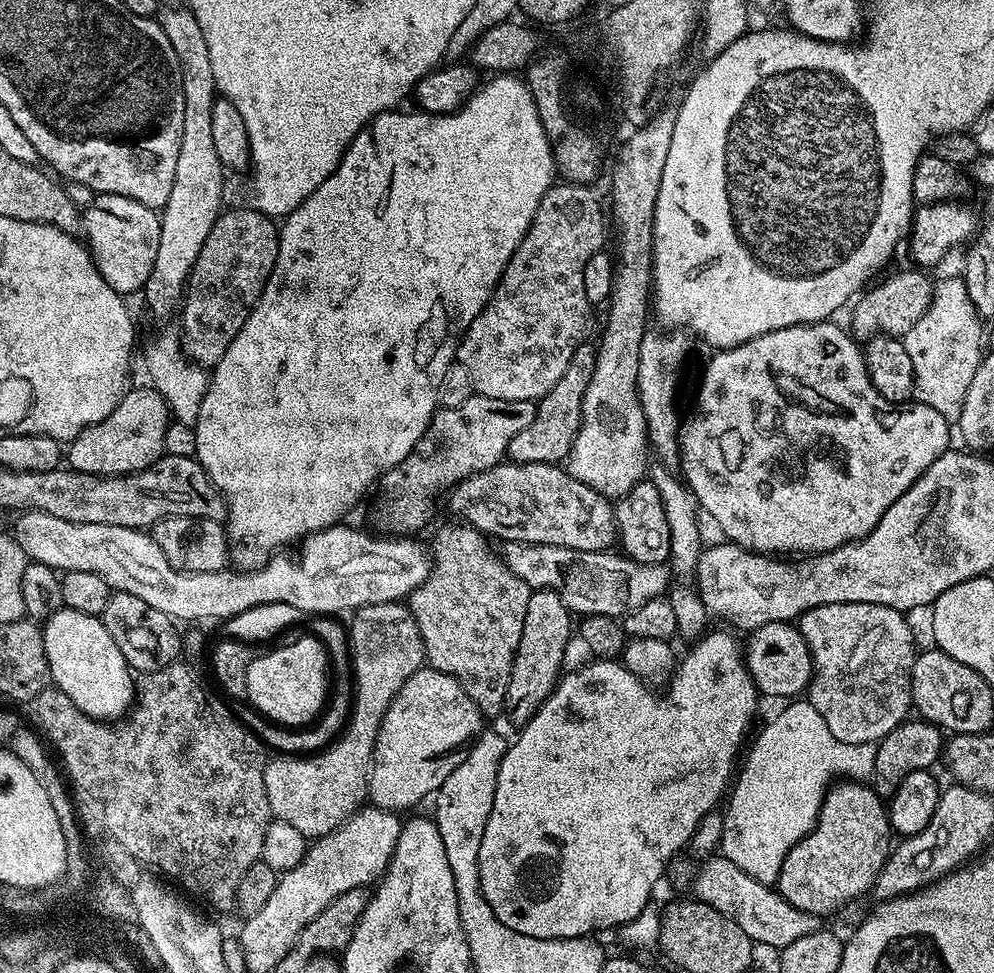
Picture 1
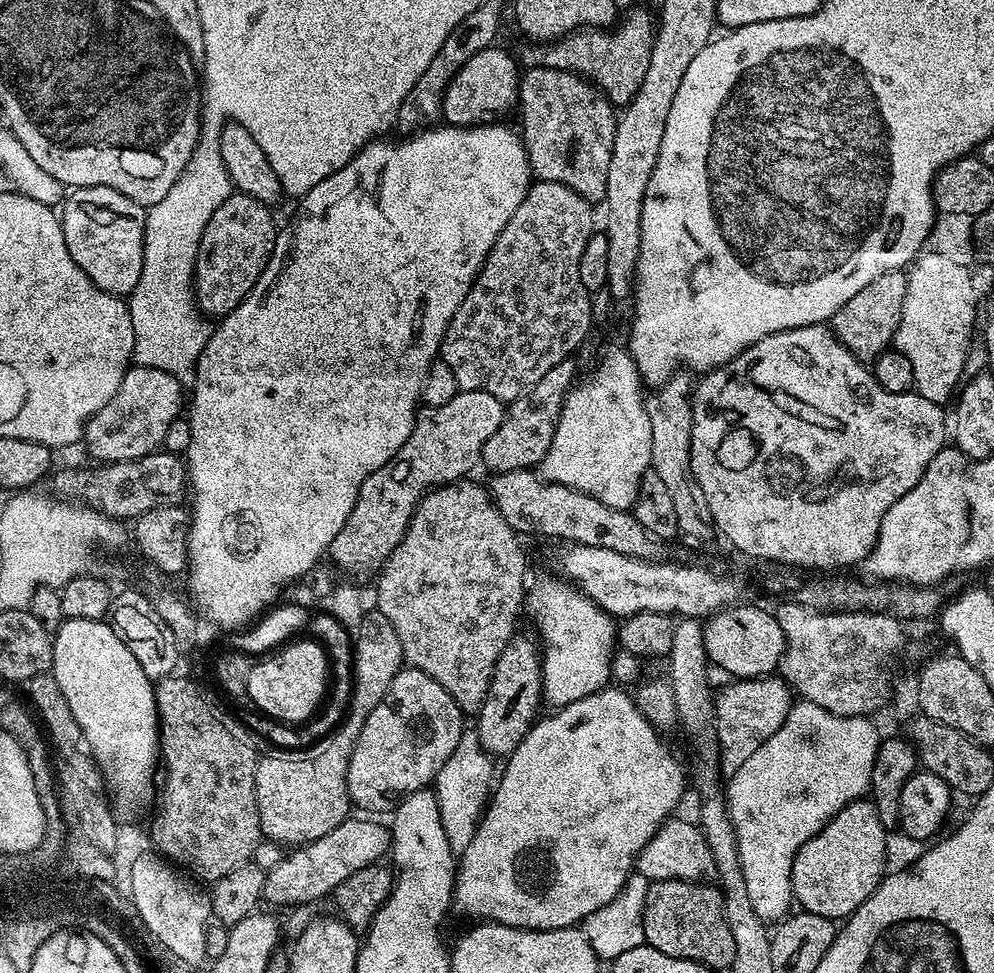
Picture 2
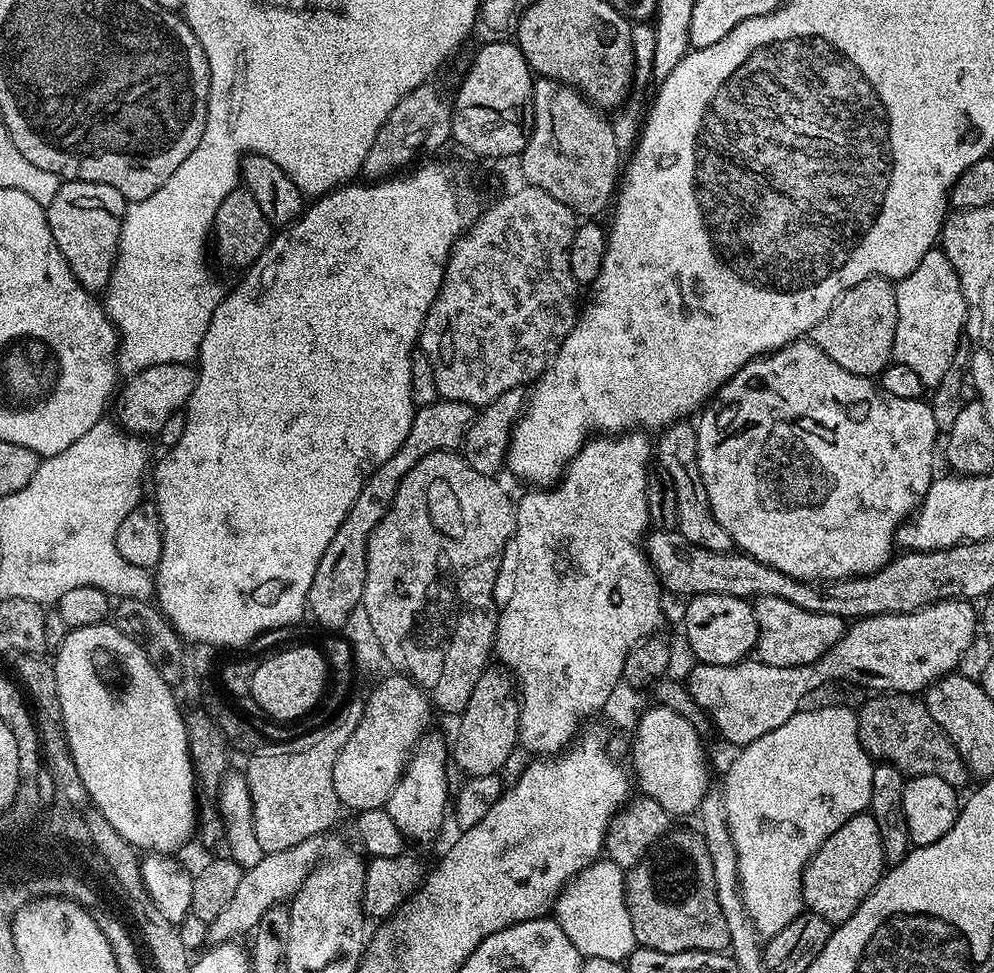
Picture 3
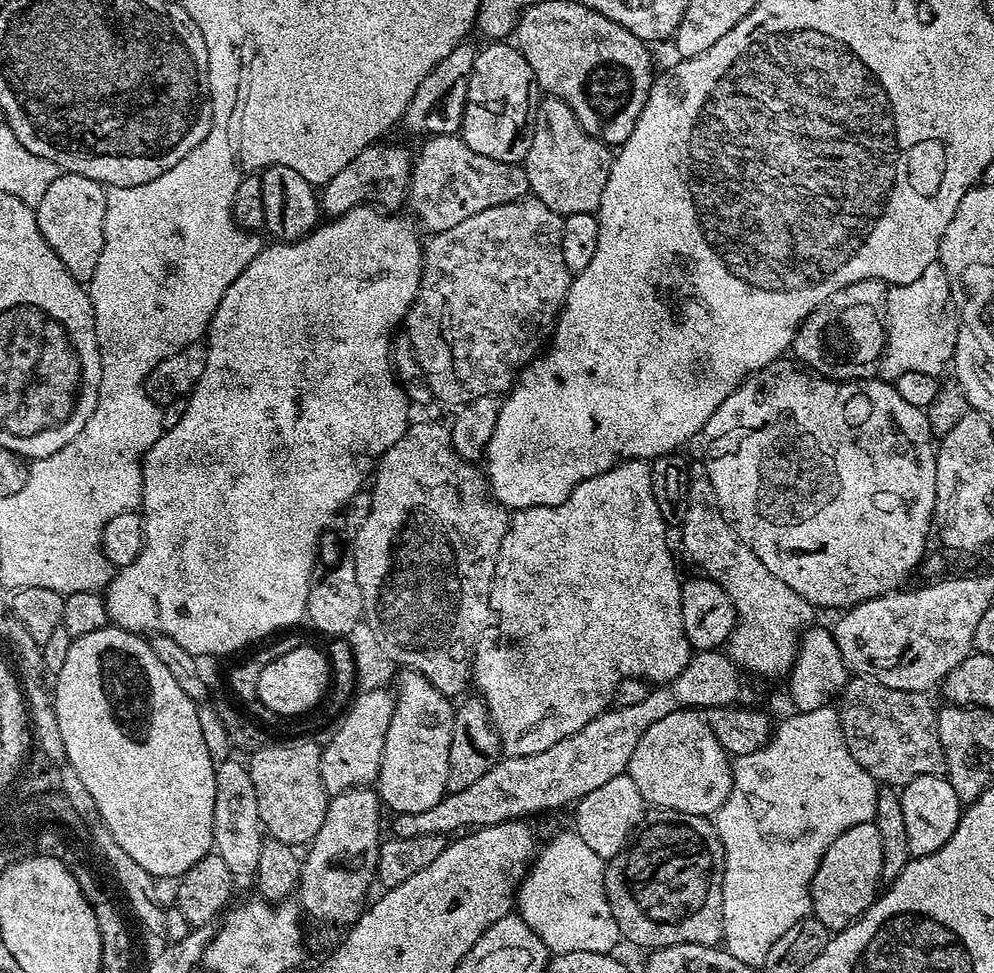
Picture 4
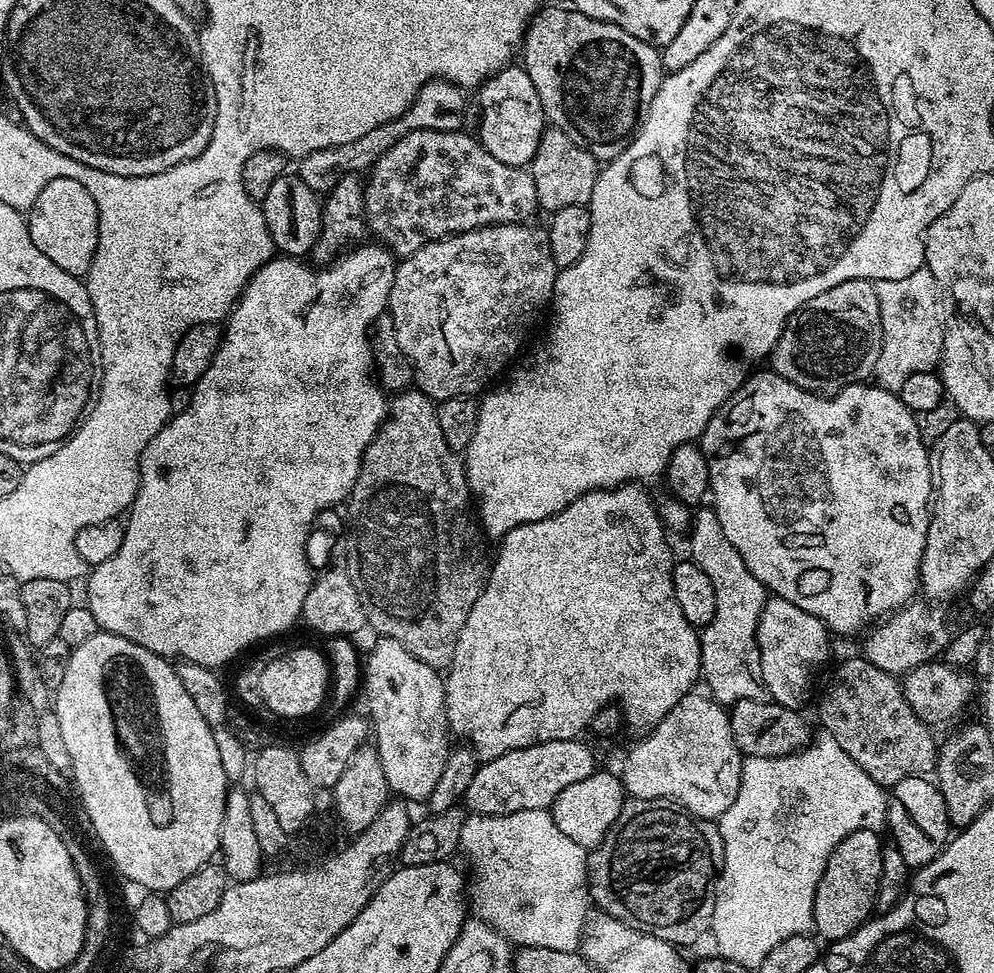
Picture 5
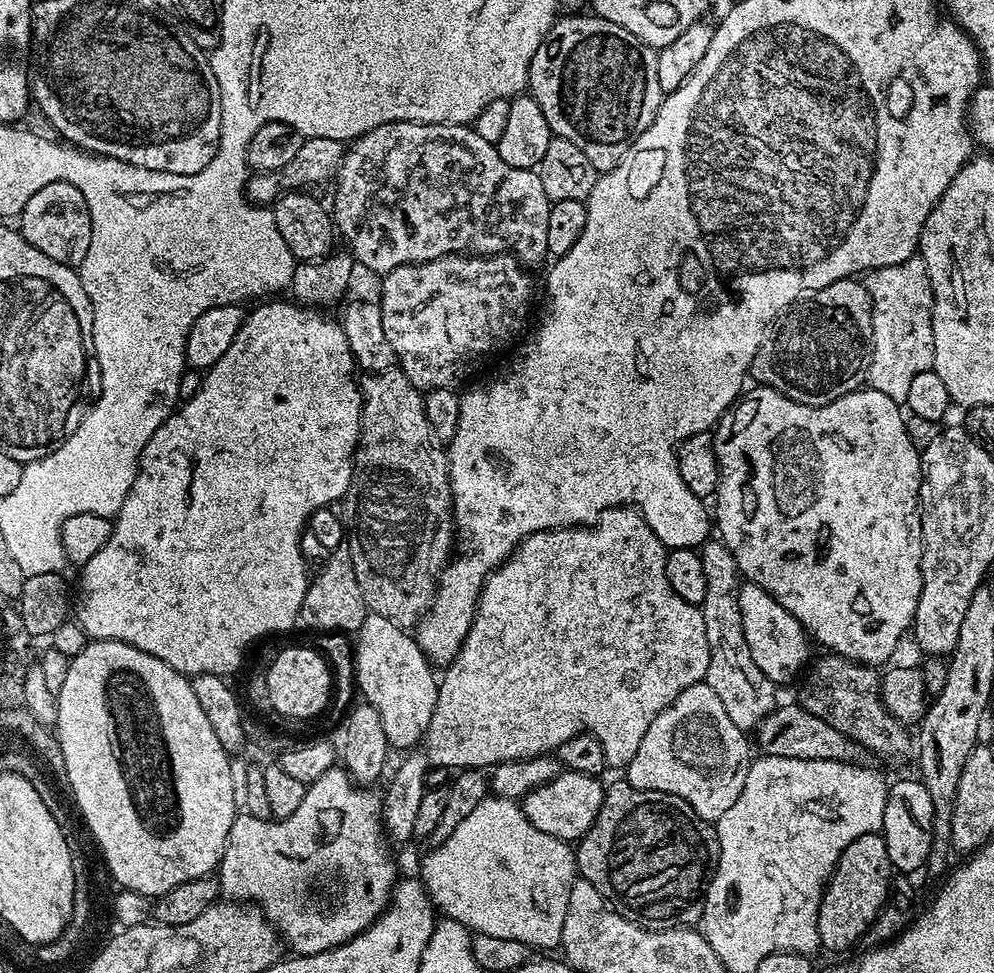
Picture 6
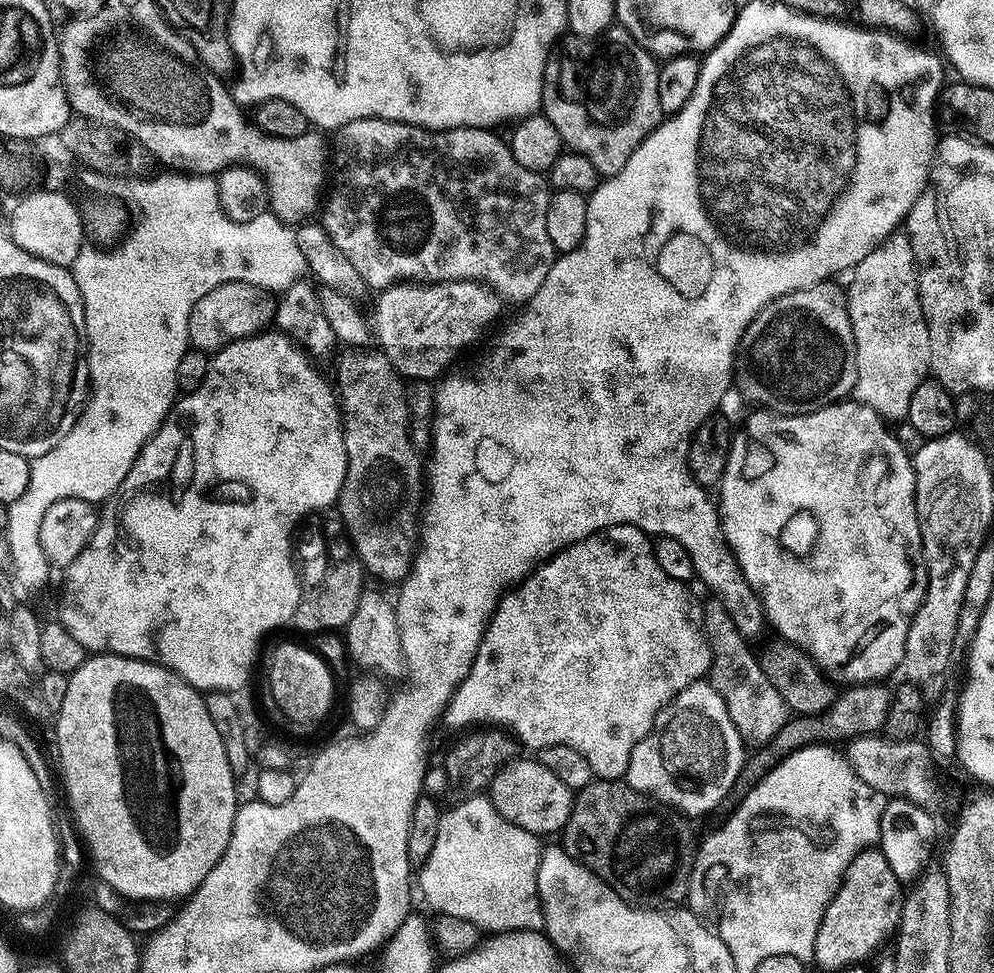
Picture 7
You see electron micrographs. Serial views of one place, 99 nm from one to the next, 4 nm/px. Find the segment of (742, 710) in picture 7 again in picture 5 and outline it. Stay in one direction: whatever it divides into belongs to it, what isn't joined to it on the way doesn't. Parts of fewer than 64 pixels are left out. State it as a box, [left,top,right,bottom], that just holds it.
[687,506,769,706]

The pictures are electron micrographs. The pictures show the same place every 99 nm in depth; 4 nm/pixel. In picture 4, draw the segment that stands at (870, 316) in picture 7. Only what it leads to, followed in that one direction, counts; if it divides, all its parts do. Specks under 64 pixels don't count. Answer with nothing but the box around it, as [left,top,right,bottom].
[878,262,958,382]

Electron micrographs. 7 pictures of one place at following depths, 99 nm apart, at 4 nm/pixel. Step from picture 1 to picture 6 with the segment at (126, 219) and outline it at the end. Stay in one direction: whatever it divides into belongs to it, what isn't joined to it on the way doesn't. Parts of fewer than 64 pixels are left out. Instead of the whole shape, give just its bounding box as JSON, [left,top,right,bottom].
[18,182,91,269]

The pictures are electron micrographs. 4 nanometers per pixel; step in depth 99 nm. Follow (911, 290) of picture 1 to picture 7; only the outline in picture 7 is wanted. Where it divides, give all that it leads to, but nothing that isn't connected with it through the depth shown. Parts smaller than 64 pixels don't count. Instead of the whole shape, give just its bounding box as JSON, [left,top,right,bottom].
[734,282,858,416]

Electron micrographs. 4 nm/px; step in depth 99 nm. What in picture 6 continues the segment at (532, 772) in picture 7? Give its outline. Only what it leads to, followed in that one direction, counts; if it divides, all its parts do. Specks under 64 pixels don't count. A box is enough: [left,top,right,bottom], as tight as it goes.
[522,770,605,842]

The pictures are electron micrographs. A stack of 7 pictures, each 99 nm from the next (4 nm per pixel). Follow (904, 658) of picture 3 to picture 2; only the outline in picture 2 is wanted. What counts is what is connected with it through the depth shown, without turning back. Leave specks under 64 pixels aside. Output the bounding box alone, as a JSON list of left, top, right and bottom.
[715,676,794,780]

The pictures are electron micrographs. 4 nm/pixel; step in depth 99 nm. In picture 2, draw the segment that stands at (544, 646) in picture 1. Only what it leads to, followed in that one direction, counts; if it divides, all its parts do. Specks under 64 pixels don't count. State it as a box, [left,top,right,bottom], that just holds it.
[474,634,544,758]

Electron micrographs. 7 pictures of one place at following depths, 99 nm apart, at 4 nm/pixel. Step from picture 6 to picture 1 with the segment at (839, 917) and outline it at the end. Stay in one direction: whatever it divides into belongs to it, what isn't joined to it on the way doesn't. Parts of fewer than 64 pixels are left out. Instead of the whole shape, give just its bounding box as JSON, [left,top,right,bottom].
[775,782,894,918]

